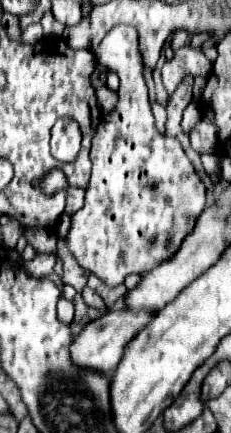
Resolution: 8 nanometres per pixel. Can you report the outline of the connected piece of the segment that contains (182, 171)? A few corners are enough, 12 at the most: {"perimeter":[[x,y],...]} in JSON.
{"perimeter":[[137,31],[99,65],[119,101],[63,241],[115,287],[179,249],[205,185],[155,127]]}

